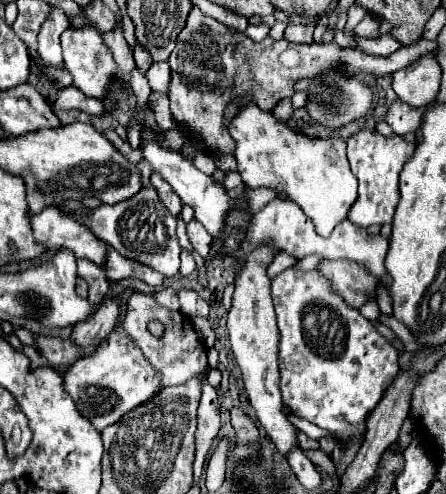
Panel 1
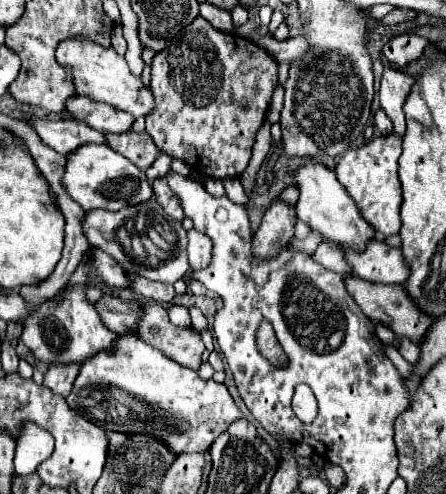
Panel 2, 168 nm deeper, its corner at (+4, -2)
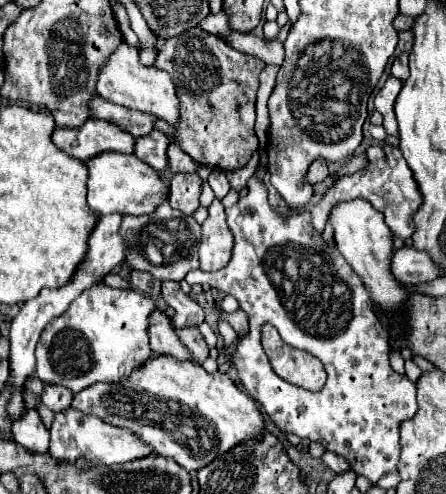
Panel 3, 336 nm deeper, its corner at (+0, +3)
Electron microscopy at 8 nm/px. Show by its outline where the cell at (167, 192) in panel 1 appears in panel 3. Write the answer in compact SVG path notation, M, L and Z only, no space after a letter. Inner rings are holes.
M176 173L172 177L172 199L168 195L172 209L192 215L200 207L198 203L200 185L202 185L202 179L198 177L198 173Z

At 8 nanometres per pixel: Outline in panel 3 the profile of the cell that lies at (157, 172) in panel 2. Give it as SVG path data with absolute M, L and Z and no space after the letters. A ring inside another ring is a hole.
M172 143L168 147L168 169L160 171L160 177L172 179L176 173L196 173L196 171L198 171L198 163L194 163L176 143Z

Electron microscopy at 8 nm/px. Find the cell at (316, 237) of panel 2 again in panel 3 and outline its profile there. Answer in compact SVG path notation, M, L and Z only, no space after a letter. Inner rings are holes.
M374 143L372 147L368 147L366 151L368 157L368 165L366 169L360 169L352 175L344 175L338 181L334 181L334 185L328 189L328 193L312 207L311 219L314 229L318 233L324 231L326 225L326 215L328 209L332 209L332 205L340 203L342 199L356 199L362 197L366 201L370 201L374 205L374 209L378 209L384 215L386 225L392 229L392 233L396 233L396 237L400 239L408 239L414 233L414 223L412 217L418 211L422 197L418 191L418 185L412 177L412 171L408 169L400 147L390 145L390 143Z

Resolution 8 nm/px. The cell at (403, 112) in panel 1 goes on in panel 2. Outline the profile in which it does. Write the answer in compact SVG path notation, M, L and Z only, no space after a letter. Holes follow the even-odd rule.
M382 110L374 112L374 126L382 132L382 134L390 134L392 132L392 122L386 118L386 114Z

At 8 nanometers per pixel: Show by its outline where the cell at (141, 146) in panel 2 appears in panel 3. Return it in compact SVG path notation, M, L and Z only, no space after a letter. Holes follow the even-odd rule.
M150 133L146 137L138 137L134 145L134 155L148 163L152 169L162 171L166 167L166 147L168 139L164 133Z

